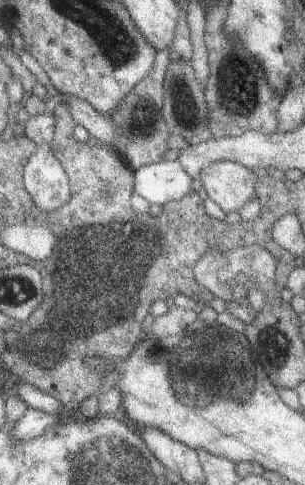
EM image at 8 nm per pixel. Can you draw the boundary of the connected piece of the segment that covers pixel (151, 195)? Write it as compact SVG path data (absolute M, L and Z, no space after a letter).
M177 160L143 165L134 171L133 179L133 192L151 204L164 206L192 191L193 179L183 171Z

